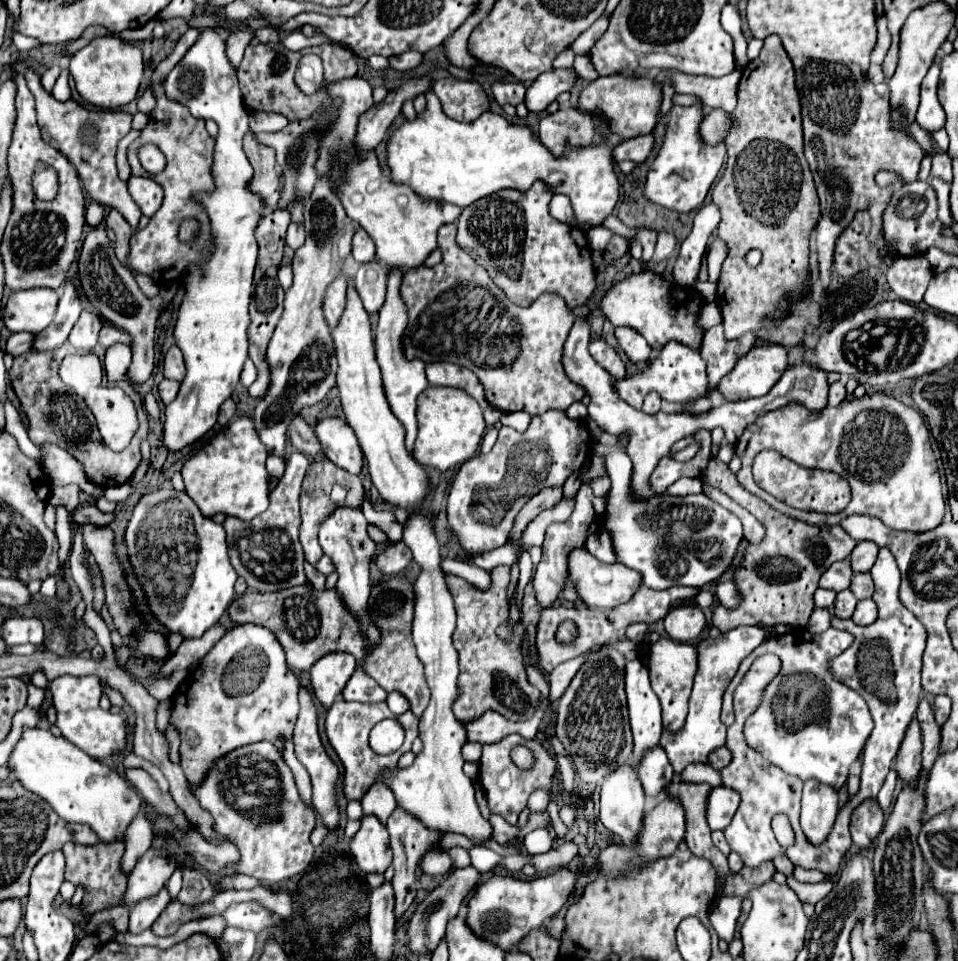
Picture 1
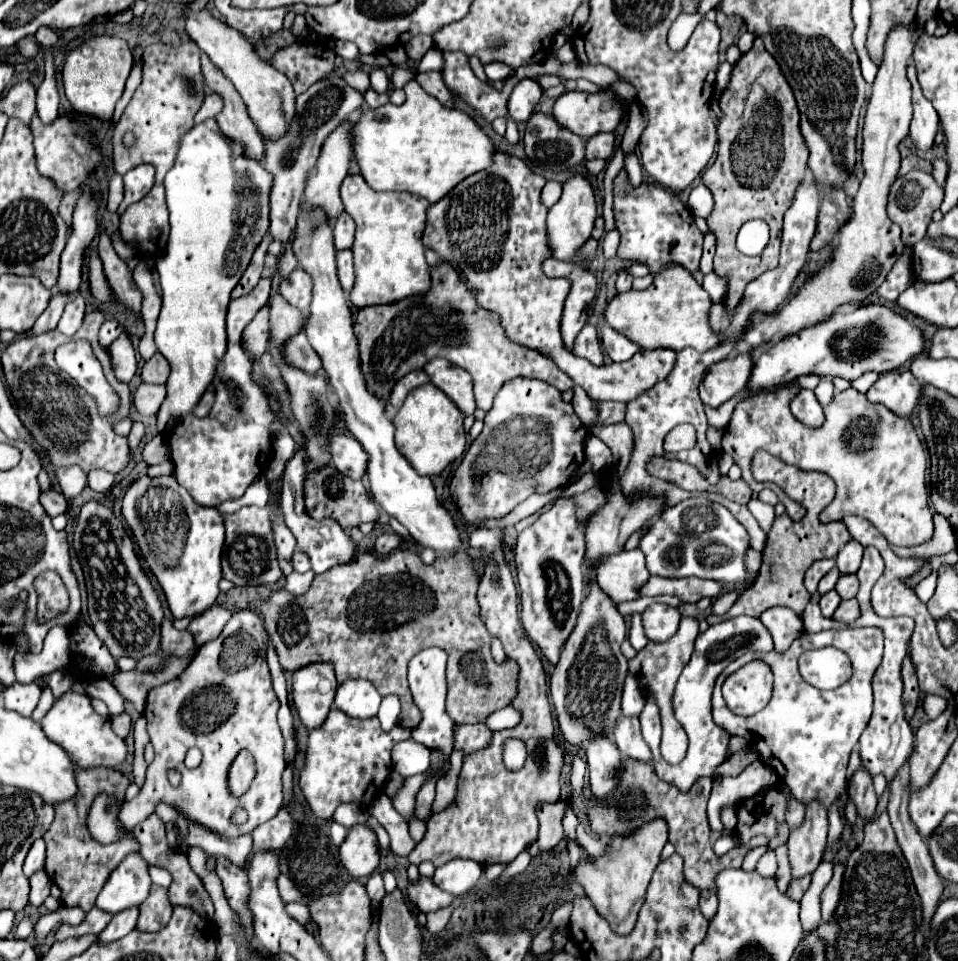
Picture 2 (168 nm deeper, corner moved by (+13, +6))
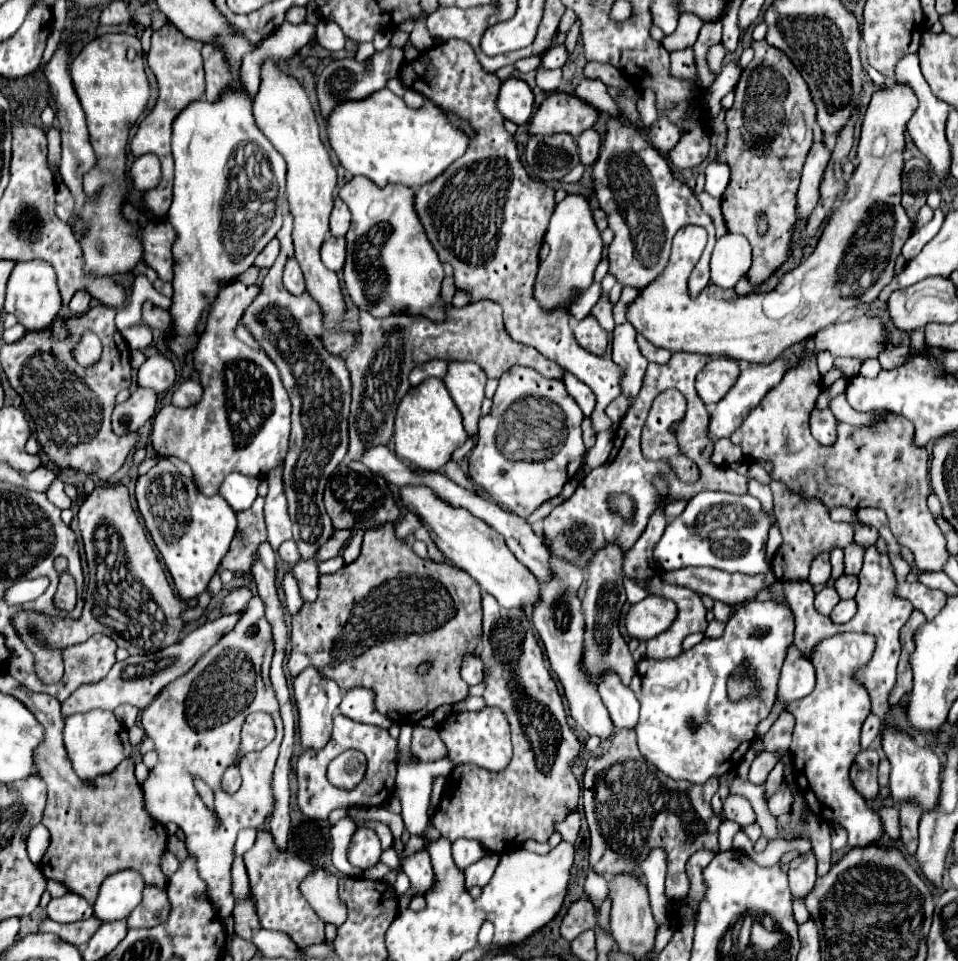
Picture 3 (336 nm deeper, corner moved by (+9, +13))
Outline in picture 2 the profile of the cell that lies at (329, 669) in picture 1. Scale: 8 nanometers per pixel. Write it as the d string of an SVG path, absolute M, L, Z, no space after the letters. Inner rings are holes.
M312 663L292 675L292 699L302 725L308 731L320 729L334 703L336 693L334 667L330 663Z

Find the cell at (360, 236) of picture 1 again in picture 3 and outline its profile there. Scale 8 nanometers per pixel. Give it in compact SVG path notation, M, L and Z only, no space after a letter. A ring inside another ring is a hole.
M336 196L334 198L334 210L332 210L332 216L330 216L332 236L346 236L346 232L350 230L350 220L352 220L350 208Z

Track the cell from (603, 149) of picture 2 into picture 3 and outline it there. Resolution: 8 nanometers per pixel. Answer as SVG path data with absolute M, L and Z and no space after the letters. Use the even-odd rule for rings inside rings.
M590 128L590 130L586 130L586 132L582 132L580 136L578 136L578 148L580 148L580 162L582 164L594 164L596 162L596 158L598 158L598 152L600 152L600 144L602 144L602 140L600 140L600 134L594 130L594 128Z

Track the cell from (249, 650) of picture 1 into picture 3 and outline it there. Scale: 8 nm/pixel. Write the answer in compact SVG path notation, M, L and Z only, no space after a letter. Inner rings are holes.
M254 596L248 602L246 610L242 612L234 630L228 632L226 636L222 636L198 660L198 664L194 664L194 668L190 672L186 672L184 676L170 682L170 686L166 686L156 696L156 700L146 710L142 710L142 720L140 720L146 736L154 740L156 752L158 752L158 764L156 764L156 768L150 770L146 782L142 784L144 808L156 822L162 822L162 824L174 822L178 828L184 830L186 848L192 856L196 856L198 870L200 870L204 882L208 884L208 898L222 920L228 920L232 916L232 908L234 908L234 898L230 894L230 866L234 860L236 834L244 828L260 828L266 822L266 818L272 816L272 810L274 810L272 776L274 776L274 766L276 766L276 758L278 758L278 748L282 742L282 718L278 712L278 700L276 700L274 688L268 678L272 652L274 652L274 644L272 644L270 624L266 622L262 600L258 596ZM256 710L268 712L274 718L276 738L264 750L246 752L238 758L236 764L242 774L242 786L238 788L238 792L230 794L222 788L222 776L224 776L226 768L234 766L234 756L240 750L240 730L242 730L242 722L244 722L246 714L256 712ZM194 776L202 778L214 790L214 808L212 810L202 802L198 790L194 788L194 782L192 782Z

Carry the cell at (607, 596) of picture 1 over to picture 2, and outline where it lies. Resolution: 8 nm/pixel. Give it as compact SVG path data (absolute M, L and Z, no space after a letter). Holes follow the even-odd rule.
M640 549L612 555L598 567L598 583L616 603L638 599L638 589L648 581L648 577L650 573Z

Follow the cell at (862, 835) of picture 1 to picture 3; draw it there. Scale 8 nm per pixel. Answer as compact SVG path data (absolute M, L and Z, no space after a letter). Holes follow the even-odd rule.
M862 750L850 770L850 778L854 788L866 798L872 800L878 796L878 780L876 780L876 772L878 772L878 752L876 750Z

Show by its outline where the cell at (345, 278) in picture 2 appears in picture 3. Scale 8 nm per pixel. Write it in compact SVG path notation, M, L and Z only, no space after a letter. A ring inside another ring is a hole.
M326 238L322 246L322 262L328 270L340 272L346 262L346 240L344 238Z

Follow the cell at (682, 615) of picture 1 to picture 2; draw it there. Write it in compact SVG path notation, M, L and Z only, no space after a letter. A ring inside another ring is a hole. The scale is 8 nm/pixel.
M652 603L644 613L642 613L642 627L644 635L650 641L666 641L670 639L680 623L680 611L670 605L662 603Z

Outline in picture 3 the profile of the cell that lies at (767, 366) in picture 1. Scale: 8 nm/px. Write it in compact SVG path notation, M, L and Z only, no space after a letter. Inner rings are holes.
M728 356L712 358L696 376L696 390L704 404L720 402L740 376L740 364Z

